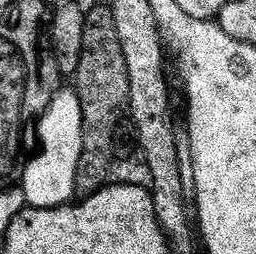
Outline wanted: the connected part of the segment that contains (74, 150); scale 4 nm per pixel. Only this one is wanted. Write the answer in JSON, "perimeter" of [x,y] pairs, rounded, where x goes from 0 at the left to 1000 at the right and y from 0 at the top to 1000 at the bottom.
{"perimeter":[[[289,354],[219,358],[215,382],[168,437],[145,476],[145,555],[152,602],[125,610],[90,661],[82,736],[94,791],[125,819],[219,819],[230,803],[266,799],[293,748],[293,689],[301,685],[301,622],[316,606],[316,402]]]}

